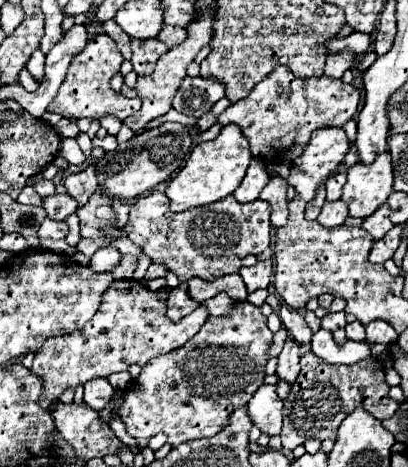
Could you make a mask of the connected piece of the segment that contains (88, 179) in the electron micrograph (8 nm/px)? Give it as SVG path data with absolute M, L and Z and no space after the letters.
M90 165L86 171L80 171L76 175L68 175L64 179L64 185L66 185L66 191L70 197L74 197L80 207L90 199L90 195L98 189L98 181L96 181L96 171L94 167Z

